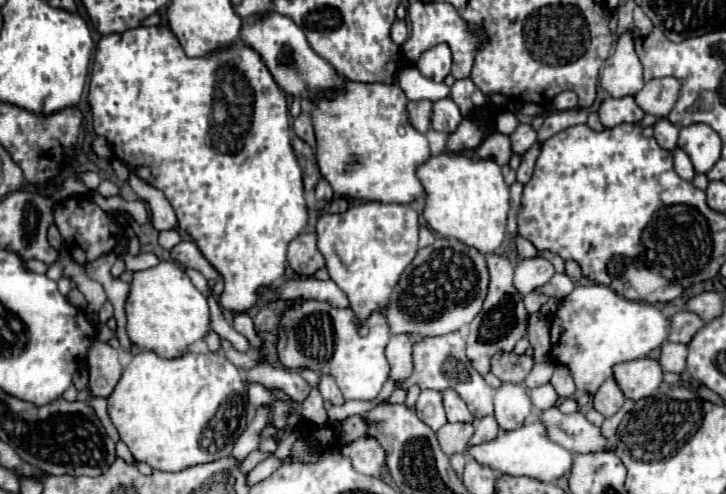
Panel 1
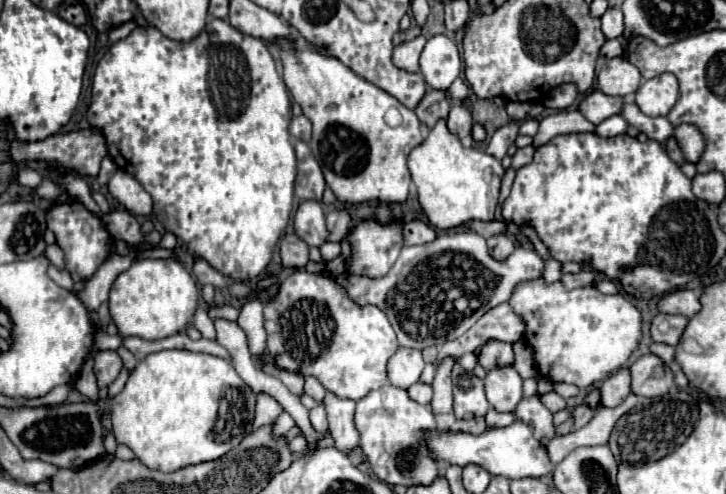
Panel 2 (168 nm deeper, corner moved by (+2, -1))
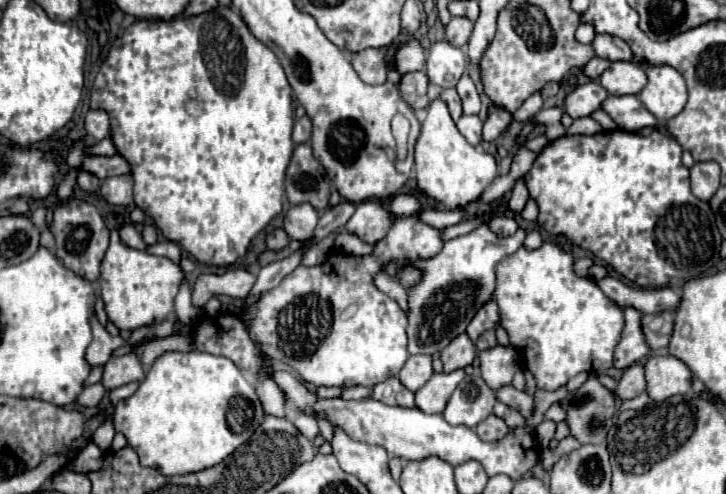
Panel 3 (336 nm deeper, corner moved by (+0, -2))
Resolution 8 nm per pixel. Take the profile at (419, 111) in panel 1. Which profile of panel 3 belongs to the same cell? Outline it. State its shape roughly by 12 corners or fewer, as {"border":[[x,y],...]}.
{"border":[[445,90],[441,98],[447,102],[453,120],[463,116],[457,90]]}

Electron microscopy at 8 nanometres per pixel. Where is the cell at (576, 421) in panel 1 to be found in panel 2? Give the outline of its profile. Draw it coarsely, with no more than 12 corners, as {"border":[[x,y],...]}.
{"border":[[523,397],[515,415],[547,445],[557,437],[553,413]]}

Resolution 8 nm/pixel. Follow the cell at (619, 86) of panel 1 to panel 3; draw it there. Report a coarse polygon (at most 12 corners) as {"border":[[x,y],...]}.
{"border":[[619,60],[599,82],[611,96],[639,94],[647,74],[639,64]]}

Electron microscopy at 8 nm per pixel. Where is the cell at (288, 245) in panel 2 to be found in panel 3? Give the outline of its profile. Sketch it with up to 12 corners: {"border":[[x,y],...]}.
{"border":[[283,228],[265,236],[269,250],[281,250],[287,246],[289,236]]}

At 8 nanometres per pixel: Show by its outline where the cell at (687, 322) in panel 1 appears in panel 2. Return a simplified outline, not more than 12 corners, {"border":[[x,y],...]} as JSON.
{"border":[[659,313],[651,325],[651,337],[677,345],[689,319]]}

